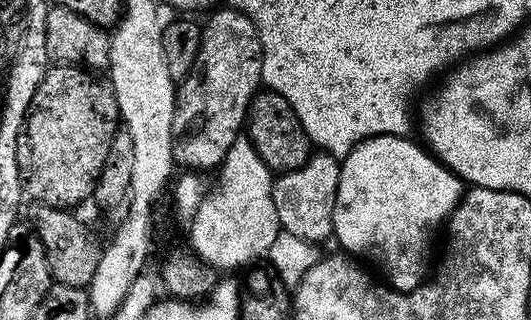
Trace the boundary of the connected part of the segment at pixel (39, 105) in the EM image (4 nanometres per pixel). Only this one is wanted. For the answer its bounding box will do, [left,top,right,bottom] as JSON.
[17,63,121,210]

